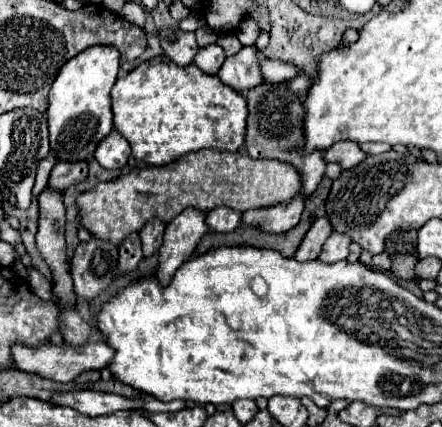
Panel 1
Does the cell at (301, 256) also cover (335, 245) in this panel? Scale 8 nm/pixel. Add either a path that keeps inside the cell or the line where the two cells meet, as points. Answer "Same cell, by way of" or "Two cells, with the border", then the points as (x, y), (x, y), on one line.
Two cells, with the border (318, 259), (319, 253), (322, 251), (322, 248), (324, 247), (326, 240), (328, 240), (330, 234), (332, 234), (333, 231)

